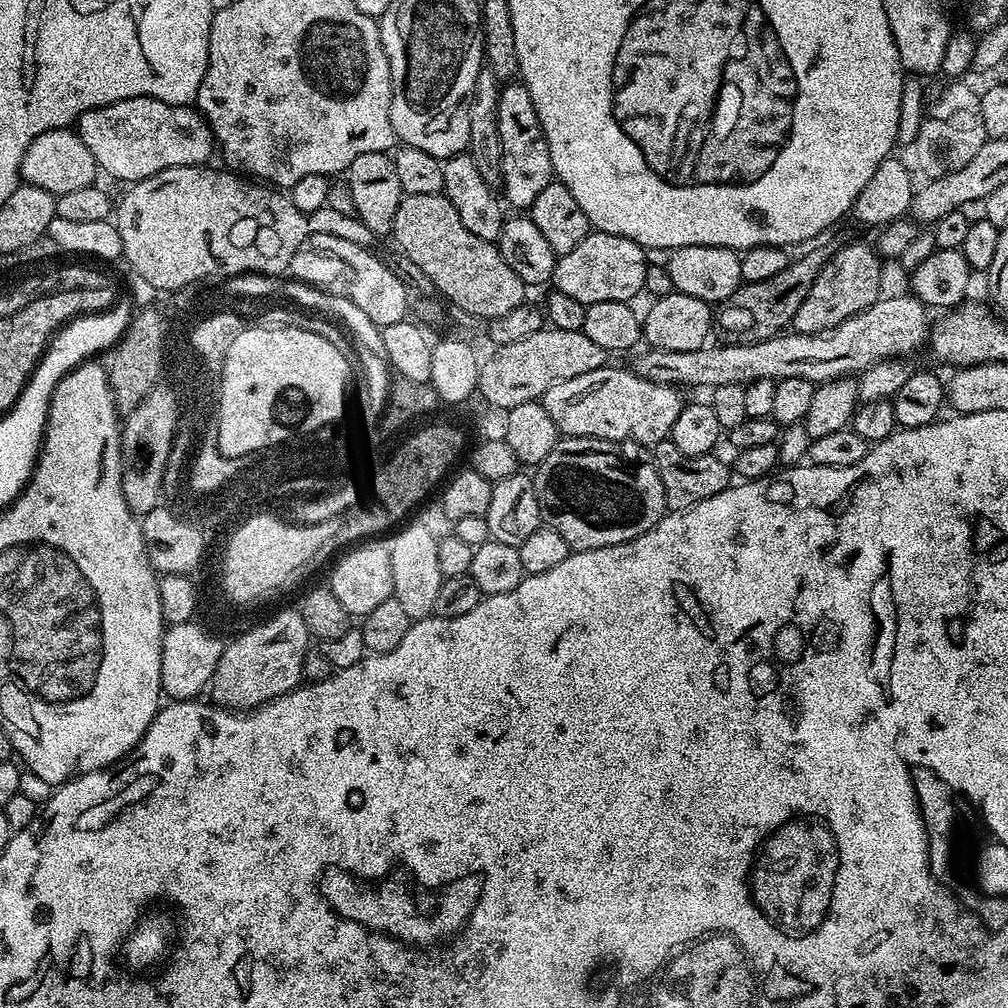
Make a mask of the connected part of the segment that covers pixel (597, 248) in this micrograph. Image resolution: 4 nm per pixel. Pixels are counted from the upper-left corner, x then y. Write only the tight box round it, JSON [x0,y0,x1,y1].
[551,230,650,306]

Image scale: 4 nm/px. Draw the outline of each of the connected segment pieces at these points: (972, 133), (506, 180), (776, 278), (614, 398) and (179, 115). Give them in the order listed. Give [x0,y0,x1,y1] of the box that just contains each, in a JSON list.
[[914,82,989,178],[498,82,554,209],[714,248,833,344],[542,366,685,446],[74,96,214,182]]

